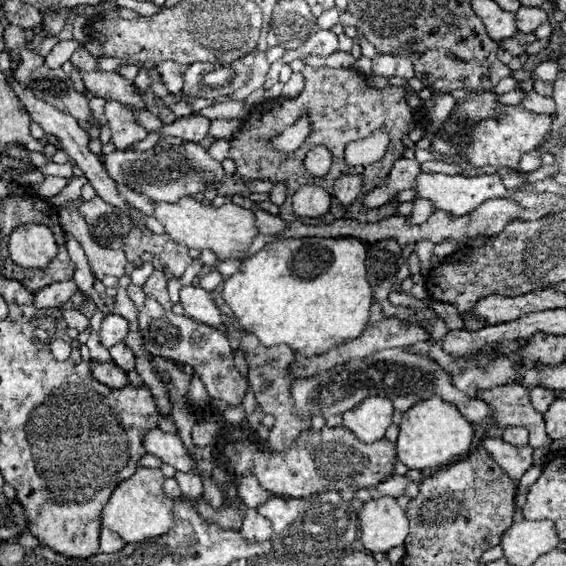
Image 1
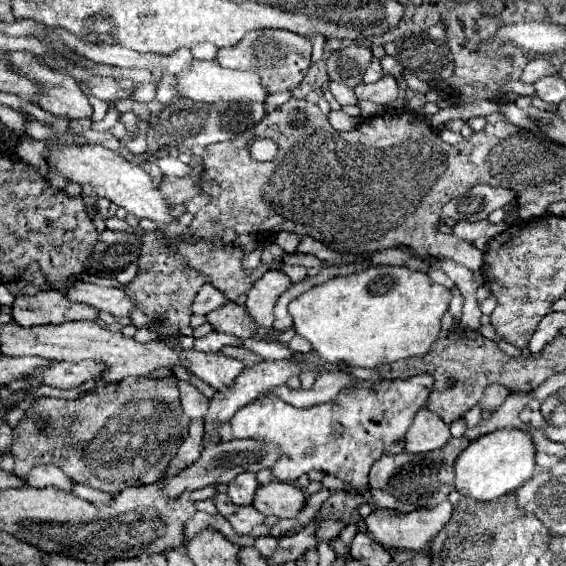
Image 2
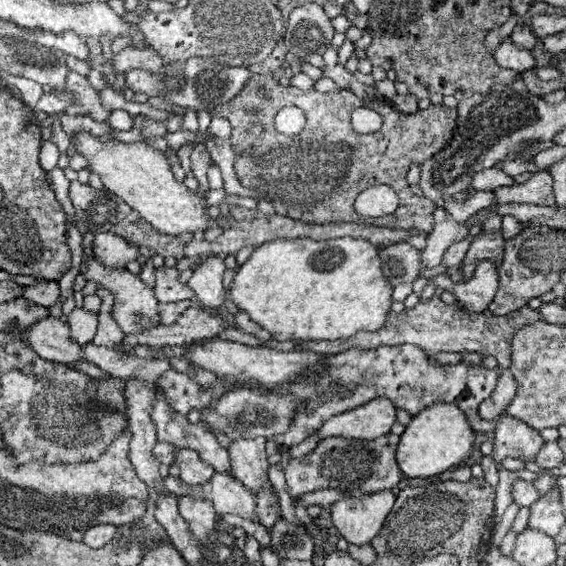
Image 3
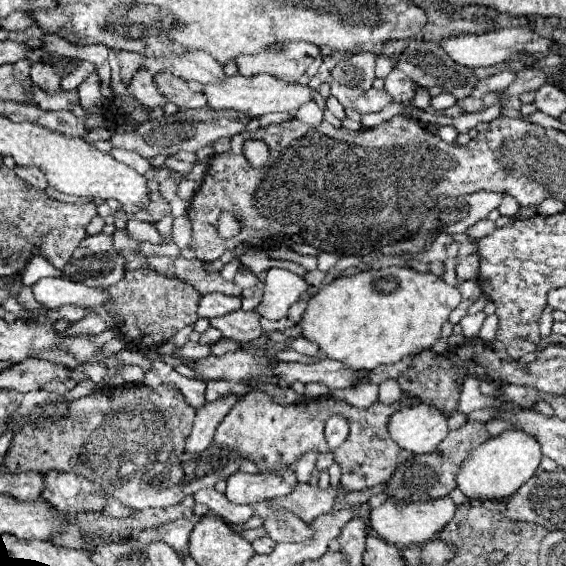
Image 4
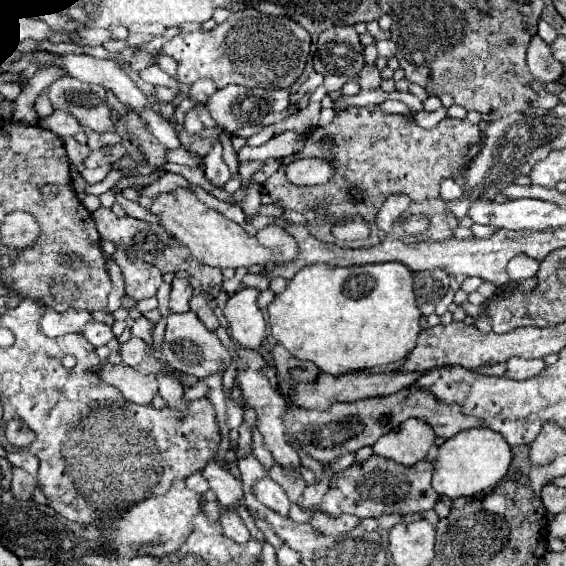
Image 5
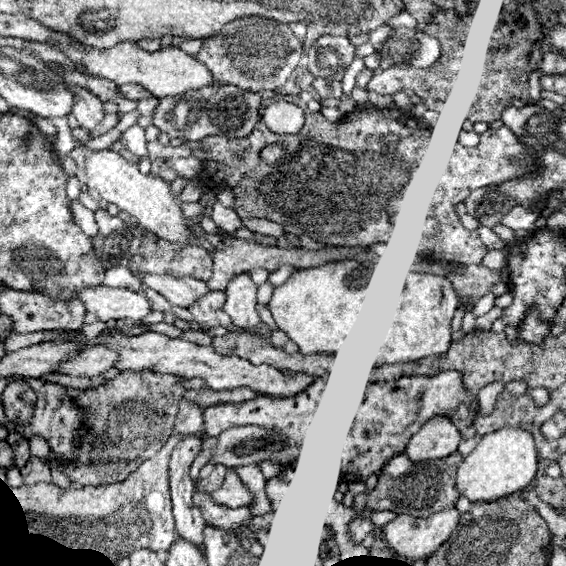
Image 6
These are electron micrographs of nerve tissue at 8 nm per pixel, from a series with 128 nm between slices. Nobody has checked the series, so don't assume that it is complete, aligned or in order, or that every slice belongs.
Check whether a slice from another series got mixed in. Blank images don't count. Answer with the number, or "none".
none

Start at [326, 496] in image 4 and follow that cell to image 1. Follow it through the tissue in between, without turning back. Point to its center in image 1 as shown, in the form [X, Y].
[169, 447]

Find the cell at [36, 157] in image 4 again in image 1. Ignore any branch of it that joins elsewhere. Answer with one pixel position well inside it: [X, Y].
[227, 230]

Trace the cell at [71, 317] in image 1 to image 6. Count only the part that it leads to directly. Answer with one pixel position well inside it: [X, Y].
[31, 312]

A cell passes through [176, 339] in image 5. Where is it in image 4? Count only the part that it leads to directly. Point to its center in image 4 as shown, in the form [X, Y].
[58, 291]

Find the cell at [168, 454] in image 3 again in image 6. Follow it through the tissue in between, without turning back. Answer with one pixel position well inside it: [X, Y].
[210, 477]

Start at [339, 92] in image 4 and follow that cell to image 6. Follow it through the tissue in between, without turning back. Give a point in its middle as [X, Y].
[501, 43]

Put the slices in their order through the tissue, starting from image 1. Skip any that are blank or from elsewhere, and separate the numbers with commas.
1, 5, 3, 6, 2, 4

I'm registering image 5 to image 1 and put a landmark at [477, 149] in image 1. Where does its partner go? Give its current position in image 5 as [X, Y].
[516, 177]

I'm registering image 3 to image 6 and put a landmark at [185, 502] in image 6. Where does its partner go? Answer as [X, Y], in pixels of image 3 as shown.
[162, 480]

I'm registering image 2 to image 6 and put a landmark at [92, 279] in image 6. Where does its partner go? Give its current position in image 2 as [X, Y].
[106, 283]

